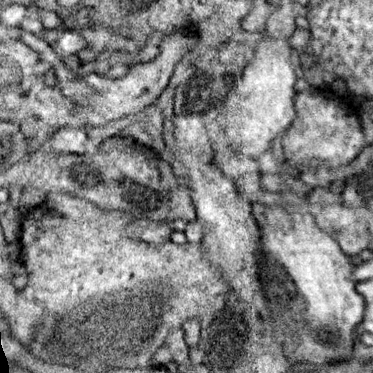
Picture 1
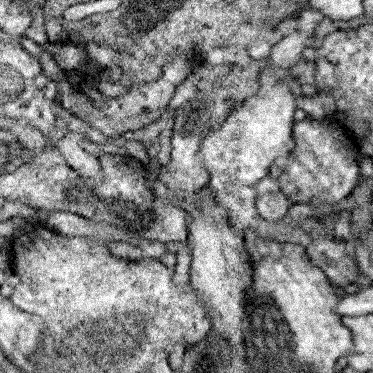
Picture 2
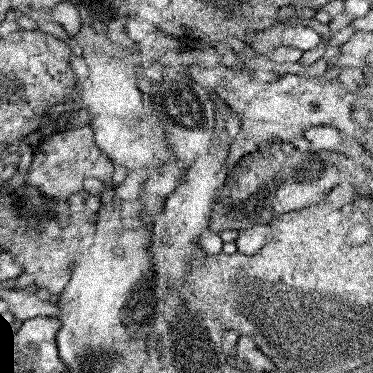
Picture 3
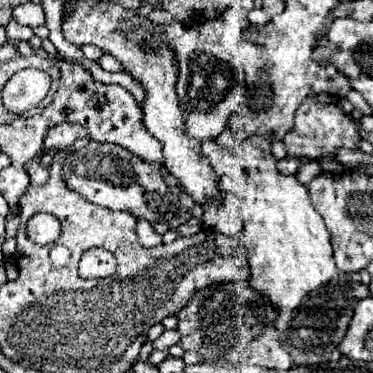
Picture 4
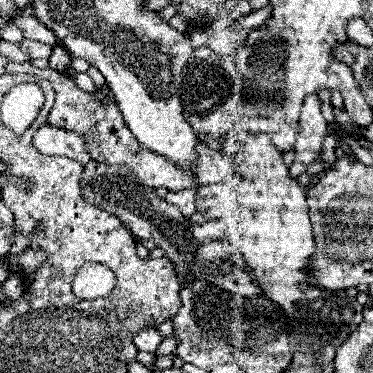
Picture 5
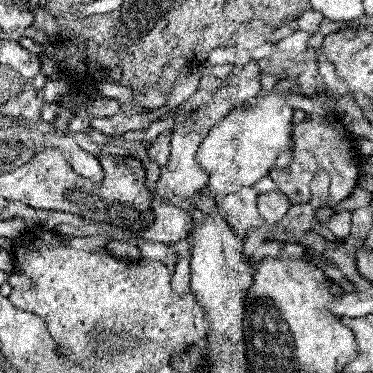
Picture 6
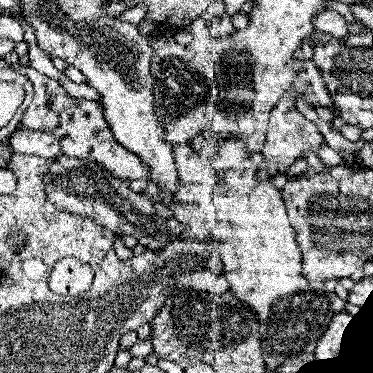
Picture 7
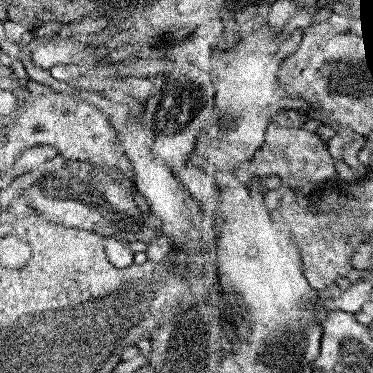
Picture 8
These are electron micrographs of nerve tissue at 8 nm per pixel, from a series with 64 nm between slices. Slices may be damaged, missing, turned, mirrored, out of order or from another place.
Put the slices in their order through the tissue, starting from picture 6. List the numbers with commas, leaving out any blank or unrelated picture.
6, 2, 1, 3, 8, 4, 7, 5

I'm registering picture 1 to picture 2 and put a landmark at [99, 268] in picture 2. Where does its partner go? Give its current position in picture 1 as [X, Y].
[110, 252]

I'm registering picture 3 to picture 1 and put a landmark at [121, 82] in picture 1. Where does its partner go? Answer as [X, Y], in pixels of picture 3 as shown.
[263, 86]

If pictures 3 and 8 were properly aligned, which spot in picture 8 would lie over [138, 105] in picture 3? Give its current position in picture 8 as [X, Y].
[218, 109]

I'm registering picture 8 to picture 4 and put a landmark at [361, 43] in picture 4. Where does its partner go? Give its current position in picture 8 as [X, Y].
[329, 60]

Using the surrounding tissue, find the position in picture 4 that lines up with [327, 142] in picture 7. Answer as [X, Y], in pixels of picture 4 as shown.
[353, 129]

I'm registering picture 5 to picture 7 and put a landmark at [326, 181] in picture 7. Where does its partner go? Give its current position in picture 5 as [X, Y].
[351, 187]

